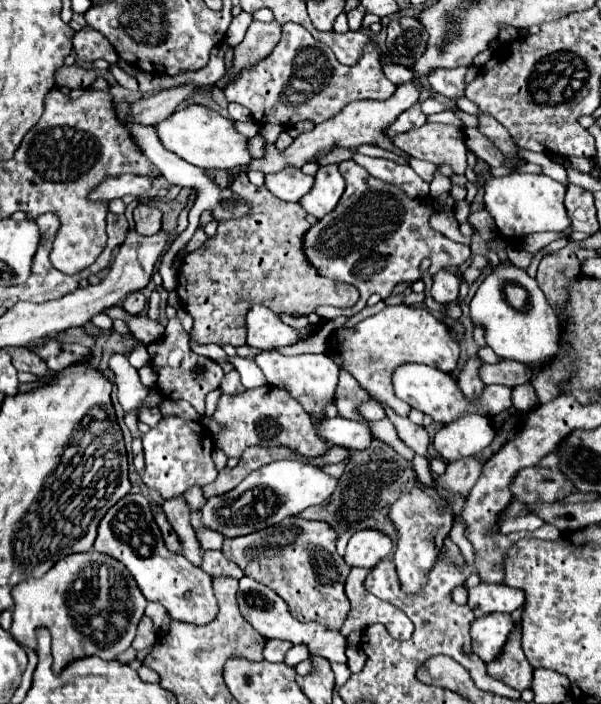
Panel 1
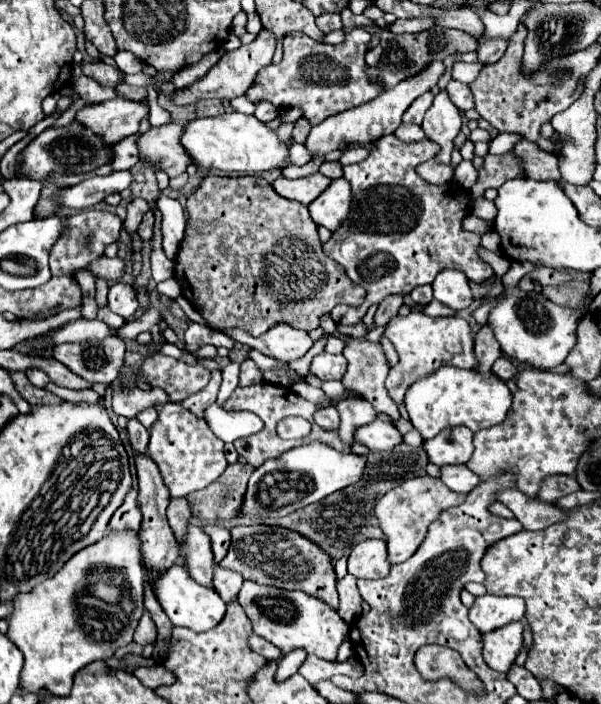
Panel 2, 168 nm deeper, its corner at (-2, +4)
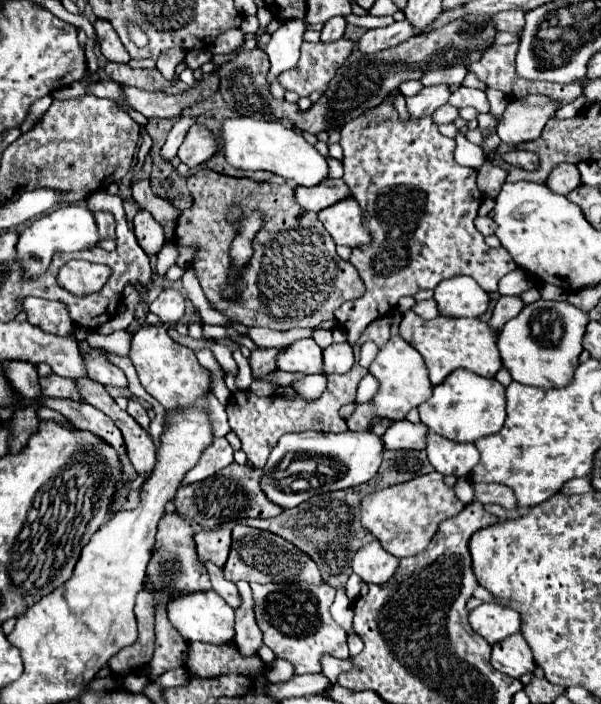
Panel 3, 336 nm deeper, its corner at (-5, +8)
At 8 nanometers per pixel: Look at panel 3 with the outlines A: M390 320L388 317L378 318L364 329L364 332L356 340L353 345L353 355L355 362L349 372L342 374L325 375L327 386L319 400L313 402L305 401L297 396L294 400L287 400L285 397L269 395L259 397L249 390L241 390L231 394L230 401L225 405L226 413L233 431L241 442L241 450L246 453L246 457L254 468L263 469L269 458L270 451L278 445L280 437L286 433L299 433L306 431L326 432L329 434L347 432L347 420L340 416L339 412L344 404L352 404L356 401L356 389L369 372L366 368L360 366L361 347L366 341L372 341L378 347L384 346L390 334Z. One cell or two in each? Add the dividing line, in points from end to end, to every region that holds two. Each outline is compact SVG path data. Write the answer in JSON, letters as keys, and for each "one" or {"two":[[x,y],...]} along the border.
{"A":"one"}

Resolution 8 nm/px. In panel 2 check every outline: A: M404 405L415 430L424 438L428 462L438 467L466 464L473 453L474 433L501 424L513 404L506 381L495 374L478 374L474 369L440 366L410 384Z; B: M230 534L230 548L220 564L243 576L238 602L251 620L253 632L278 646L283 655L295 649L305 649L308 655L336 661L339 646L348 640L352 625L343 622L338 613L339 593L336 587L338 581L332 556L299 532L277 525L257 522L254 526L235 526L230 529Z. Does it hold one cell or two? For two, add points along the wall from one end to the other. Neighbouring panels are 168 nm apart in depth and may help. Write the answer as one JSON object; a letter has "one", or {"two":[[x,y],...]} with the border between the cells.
{"A":{"two":[[473,433],[465,425],[459,424],[443,428],[432,437],[424,440]]},"B":{"two":[[244,580],[251,579],[262,584],[275,585],[290,590],[302,590],[337,610]]}}

